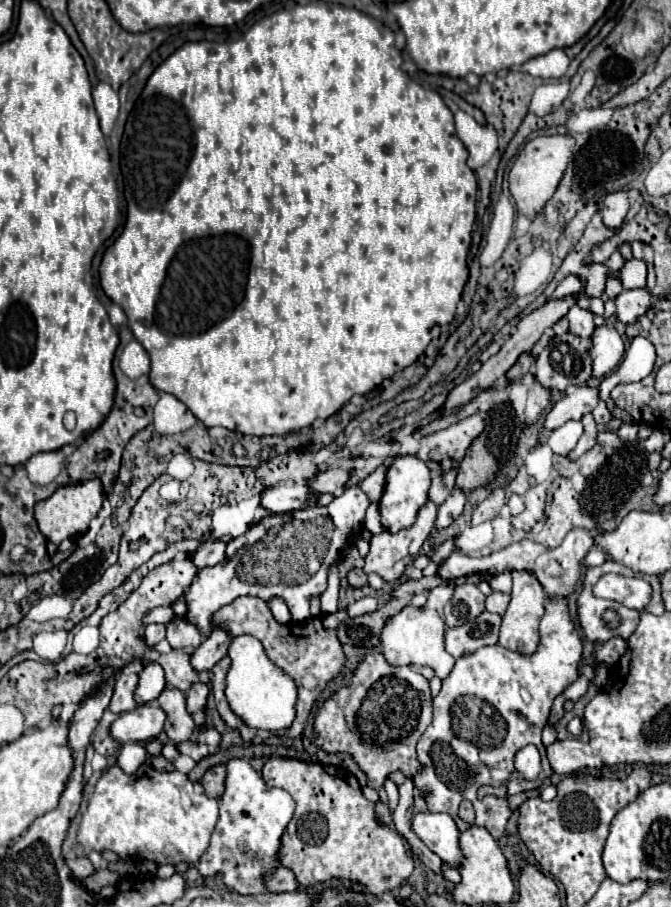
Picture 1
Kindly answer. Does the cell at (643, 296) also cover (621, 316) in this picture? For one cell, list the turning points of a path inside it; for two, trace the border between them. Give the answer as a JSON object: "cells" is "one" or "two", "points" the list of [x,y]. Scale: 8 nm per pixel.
{"cells":"one","points":[[633,302]]}

